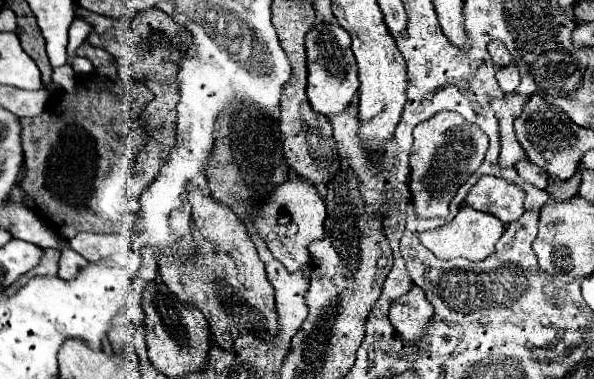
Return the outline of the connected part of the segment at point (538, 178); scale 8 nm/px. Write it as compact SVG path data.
M525 161L525 163L517 163L515 169L523 181L535 185L537 189L547 187L547 175L545 175L545 171L541 171L541 167L533 167L533 163Z

